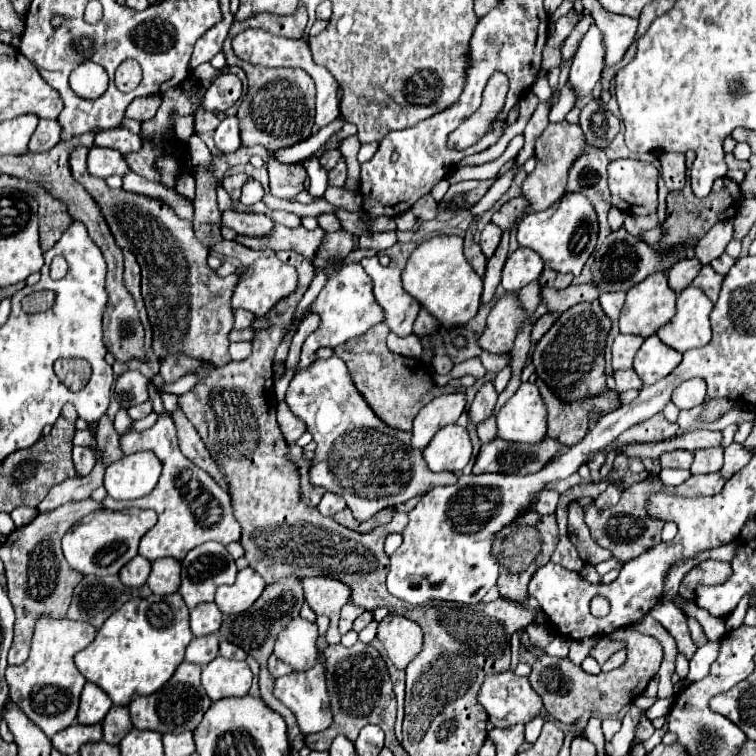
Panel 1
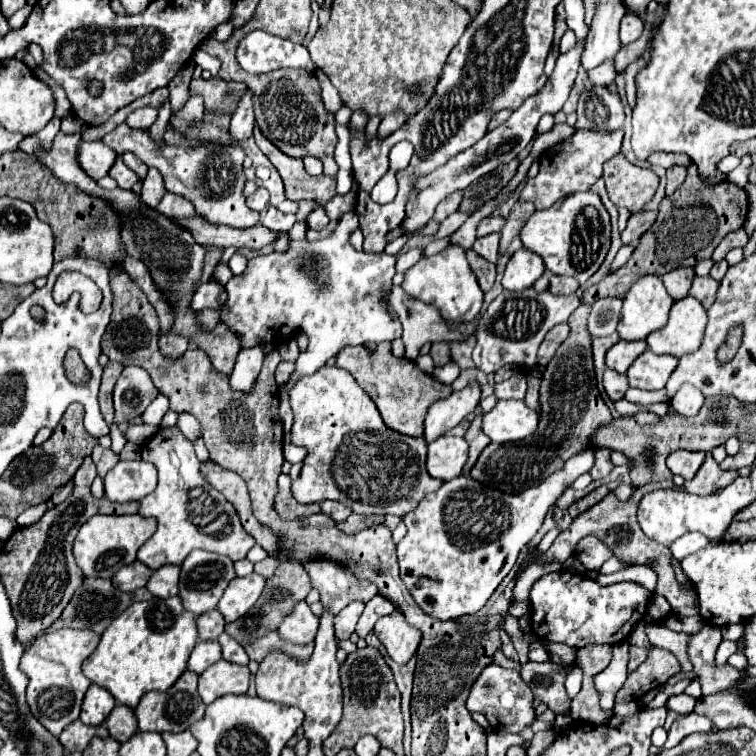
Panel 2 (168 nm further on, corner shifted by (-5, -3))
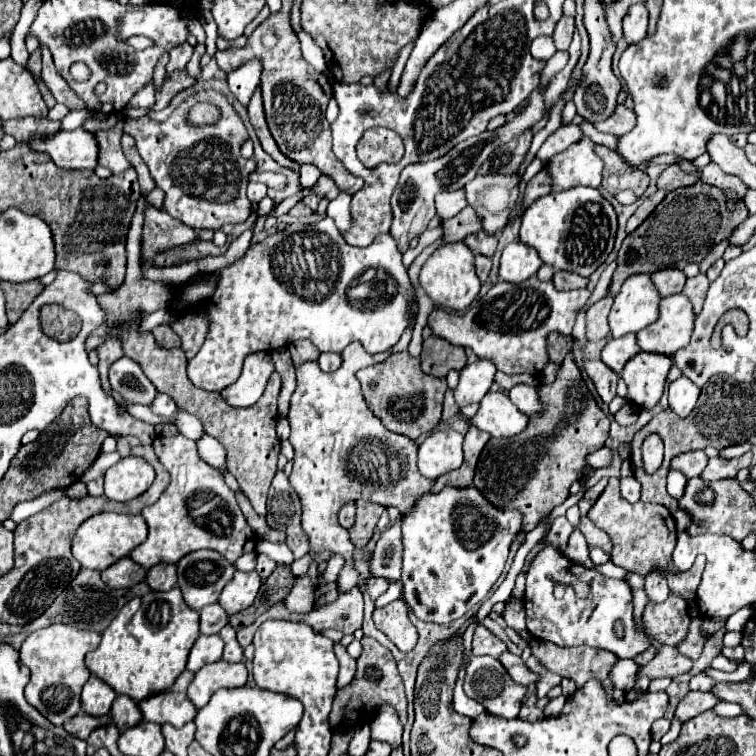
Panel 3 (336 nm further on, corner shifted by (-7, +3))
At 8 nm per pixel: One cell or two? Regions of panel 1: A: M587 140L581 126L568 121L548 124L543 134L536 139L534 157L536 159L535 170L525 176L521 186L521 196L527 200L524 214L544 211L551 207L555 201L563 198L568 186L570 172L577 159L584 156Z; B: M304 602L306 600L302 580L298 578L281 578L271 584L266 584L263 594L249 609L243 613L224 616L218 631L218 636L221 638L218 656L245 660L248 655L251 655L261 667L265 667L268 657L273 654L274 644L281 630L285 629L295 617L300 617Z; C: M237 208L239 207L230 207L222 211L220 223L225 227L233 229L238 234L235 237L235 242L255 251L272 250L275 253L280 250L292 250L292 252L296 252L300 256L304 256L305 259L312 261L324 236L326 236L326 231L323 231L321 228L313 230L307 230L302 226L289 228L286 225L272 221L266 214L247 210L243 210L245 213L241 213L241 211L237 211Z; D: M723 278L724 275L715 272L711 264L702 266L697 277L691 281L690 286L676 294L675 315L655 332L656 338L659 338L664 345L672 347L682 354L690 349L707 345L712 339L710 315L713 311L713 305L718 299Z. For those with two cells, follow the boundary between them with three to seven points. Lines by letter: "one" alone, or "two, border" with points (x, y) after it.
A: one
B: two, border (221, 639), (233, 642), (247, 655)
C: two, border (274, 222), (273, 228), (269, 233), (260, 236), (238, 234)
D: two, border (690, 286), (698, 288), (713, 303)

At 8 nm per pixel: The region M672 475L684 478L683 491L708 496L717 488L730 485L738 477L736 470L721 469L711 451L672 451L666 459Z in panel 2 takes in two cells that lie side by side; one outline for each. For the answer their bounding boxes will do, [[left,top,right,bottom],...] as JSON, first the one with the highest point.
[[666,450,706,481],[683,451,738,496]]

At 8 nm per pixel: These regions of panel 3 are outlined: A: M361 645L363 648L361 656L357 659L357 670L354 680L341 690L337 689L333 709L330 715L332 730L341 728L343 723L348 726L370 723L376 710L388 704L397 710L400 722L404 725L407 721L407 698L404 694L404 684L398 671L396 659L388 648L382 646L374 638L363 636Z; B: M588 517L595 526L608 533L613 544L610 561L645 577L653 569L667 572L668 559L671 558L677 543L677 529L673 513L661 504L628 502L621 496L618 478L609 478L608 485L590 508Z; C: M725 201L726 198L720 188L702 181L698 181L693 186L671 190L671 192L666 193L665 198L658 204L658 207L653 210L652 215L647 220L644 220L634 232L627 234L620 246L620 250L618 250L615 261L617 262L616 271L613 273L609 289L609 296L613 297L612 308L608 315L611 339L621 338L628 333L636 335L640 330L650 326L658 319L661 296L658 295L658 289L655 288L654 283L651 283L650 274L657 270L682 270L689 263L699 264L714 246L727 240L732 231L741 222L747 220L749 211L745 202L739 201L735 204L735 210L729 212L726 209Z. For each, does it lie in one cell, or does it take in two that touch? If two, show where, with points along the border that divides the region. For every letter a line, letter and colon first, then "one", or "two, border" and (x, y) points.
A: one
B: one
C: two, border (649, 274), (638, 273), (630, 275), (621, 284), (620, 289), (612, 296)

